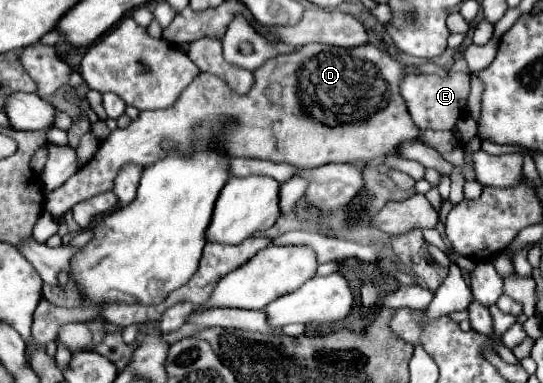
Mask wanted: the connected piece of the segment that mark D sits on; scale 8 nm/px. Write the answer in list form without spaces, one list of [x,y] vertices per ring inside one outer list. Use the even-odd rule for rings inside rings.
[[[305,44],[301,46],[295,54],[285,54],[285,56],[275,56],[275,58],[269,58],[265,64],[261,64],[257,70],[255,70],[255,84],[251,86],[251,90],[245,94],[245,96],[239,96],[239,94],[233,94],[233,90],[229,90],[229,86],[225,86],[225,82],[221,82],[221,78],[217,78],[215,74],[199,74],[191,86],[187,86],[187,90],[177,98],[177,102],[171,106],[171,108],[165,108],[165,110],[151,110],[151,112],[139,112],[137,120],[131,122],[131,126],[123,128],[123,130],[113,130],[97,148],[95,156],[79,170],[75,172],[75,176],[71,176],[67,182],[62,186],[50,192],[46,196],[45,209],[49,211],[55,218],[63,216],[67,210],[71,210],[77,202],[83,202],[95,194],[101,194],[101,192],[107,192],[113,188],[113,178],[117,176],[119,168],[125,164],[125,162],[135,162],[135,164],[141,164],[141,166],[151,166],[153,162],[161,160],[167,156],[165,148],[161,146],[163,140],[171,140],[175,142],[175,146],[183,152],[183,154],[193,154],[193,144],[195,142],[207,142],[209,146],[215,146],[217,150],[225,152],[227,156],[243,156],[243,158],[259,158],[259,160],[271,160],[271,162],[285,162],[285,164],[291,164],[291,166],[297,166],[297,168],[317,168],[317,166],[323,166],[323,164],[329,164],[329,162],[369,162],[369,160],[379,160],[387,154],[393,154],[397,150],[397,146],[405,140],[417,140],[417,134],[419,134],[419,128],[413,124],[407,108],[405,108],[405,100],[401,98],[399,94],[399,82],[403,78],[403,66],[393,60],[389,54],[381,52],[379,48],[375,48],[373,44],[365,44],[365,46],[359,46],[359,48],[335,48],[335,46],[325,46],[325,44]]]

